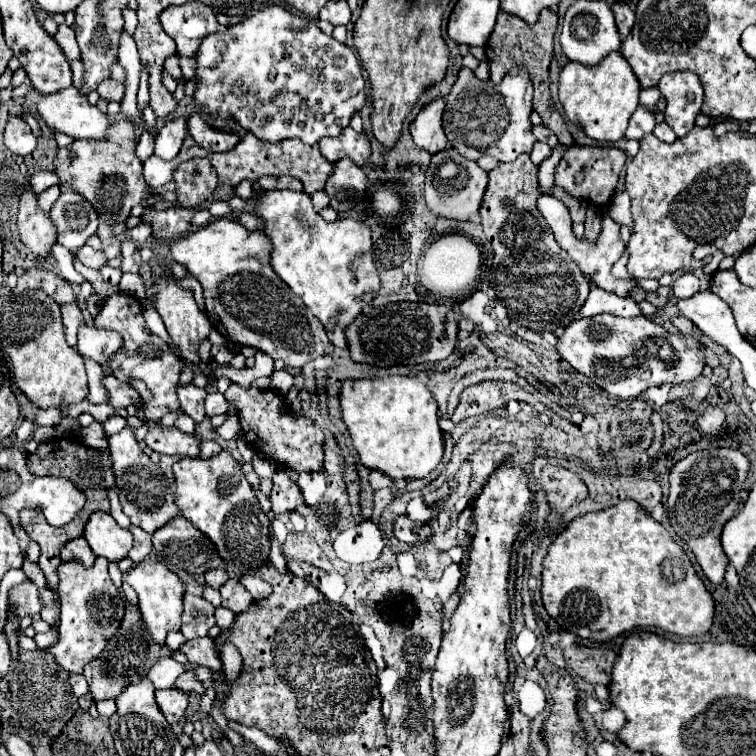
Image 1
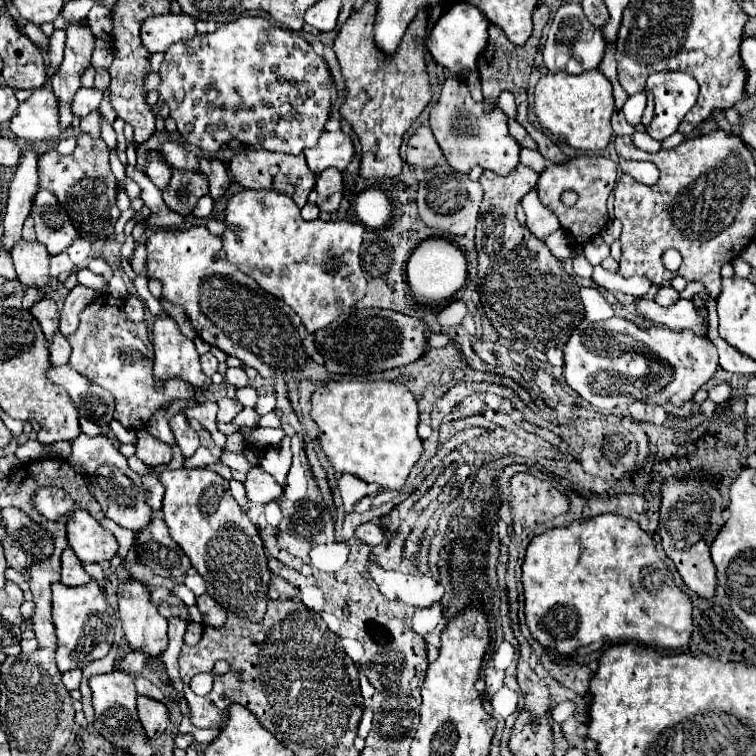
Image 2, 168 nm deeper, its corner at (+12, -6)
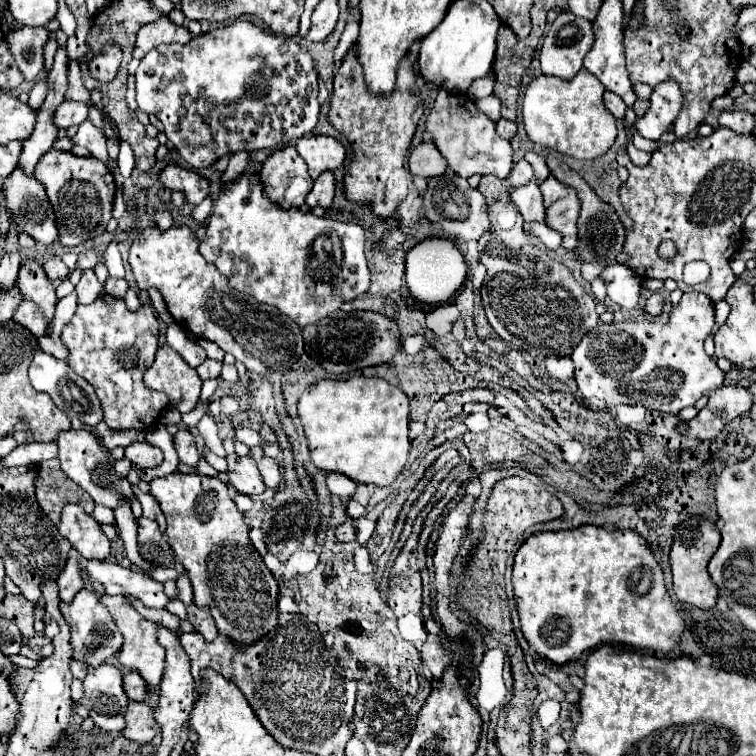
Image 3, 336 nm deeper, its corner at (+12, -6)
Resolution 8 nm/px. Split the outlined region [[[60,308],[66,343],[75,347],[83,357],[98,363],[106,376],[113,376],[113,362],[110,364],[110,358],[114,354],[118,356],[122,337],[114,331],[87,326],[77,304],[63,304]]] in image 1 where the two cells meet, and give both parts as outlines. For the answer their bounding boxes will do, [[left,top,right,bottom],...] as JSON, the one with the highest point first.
[[60,304,86,347],[75,325,122,376]]

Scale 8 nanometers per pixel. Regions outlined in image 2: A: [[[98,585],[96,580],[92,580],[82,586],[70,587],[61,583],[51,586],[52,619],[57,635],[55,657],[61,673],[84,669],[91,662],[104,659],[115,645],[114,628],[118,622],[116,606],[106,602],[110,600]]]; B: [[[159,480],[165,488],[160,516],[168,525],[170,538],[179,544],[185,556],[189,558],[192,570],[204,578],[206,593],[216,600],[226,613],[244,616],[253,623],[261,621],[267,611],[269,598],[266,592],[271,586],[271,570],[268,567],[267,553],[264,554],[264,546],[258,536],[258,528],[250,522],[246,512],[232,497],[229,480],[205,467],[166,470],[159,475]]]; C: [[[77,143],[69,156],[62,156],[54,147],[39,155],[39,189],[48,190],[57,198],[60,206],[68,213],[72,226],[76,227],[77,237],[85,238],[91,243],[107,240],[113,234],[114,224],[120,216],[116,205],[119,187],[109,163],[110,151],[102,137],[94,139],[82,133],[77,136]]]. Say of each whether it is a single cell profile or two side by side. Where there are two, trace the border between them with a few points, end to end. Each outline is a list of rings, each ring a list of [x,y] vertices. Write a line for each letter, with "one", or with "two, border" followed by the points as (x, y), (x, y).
A: one
B: one
C: one

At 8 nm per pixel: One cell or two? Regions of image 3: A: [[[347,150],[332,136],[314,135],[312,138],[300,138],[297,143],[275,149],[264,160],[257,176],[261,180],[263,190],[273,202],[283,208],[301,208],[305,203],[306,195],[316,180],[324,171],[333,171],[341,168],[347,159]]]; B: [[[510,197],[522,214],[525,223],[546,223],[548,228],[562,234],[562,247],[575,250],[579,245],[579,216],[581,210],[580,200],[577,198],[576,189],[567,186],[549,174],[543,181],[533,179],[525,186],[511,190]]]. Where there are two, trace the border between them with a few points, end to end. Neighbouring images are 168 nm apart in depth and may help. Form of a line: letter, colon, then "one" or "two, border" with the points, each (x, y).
A: two, border (294, 144), (295, 149), (305, 162), (307, 173), (313, 179)
B: two, border (539, 182), (538, 187), (542, 196), (545, 222)

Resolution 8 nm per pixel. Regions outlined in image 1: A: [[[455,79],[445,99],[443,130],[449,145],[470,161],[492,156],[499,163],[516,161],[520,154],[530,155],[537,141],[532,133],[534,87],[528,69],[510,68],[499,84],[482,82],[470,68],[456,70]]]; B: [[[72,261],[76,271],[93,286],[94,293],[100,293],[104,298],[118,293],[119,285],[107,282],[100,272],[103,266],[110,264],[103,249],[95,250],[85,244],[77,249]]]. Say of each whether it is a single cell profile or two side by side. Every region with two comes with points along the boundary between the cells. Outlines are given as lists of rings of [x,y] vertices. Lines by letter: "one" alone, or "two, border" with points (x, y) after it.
A: one
B: two, border (74, 256), (88, 267), (99, 270)

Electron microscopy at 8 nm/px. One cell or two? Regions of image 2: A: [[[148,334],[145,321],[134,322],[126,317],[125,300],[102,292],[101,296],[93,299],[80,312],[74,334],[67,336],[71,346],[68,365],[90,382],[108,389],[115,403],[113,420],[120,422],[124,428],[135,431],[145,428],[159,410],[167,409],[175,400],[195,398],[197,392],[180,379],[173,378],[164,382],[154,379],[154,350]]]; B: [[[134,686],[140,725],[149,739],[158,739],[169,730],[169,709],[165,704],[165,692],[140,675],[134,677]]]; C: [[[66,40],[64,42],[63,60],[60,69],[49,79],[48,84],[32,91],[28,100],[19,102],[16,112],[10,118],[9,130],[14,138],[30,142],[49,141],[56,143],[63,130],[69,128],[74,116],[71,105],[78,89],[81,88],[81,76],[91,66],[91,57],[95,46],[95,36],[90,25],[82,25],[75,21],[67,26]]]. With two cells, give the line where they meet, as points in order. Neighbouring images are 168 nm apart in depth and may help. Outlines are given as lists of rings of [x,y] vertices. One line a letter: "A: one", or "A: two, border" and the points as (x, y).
A: one
B: two, border (137, 695), (149, 696), (164, 703)
C: two, border (48, 83), (58, 102), (58, 124), (63, 129)

